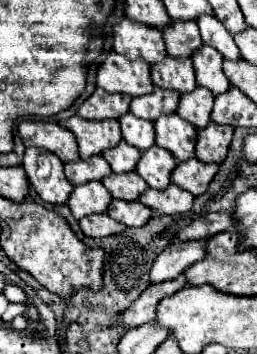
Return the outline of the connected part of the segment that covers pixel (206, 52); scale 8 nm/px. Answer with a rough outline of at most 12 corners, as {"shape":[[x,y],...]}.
{"shape":[[202,46],[194,56],[198,86],[214,96],[230,88],[222,54]]}

